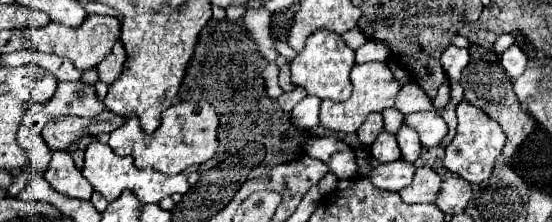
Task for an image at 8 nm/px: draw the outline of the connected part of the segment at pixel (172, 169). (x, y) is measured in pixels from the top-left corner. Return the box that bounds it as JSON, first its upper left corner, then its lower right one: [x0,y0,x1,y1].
[108,102,218,176]

